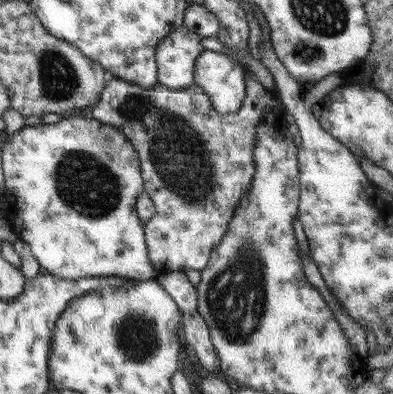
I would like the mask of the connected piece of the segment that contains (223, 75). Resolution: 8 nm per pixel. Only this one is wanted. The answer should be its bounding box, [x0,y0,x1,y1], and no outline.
[194,50,246,115]

